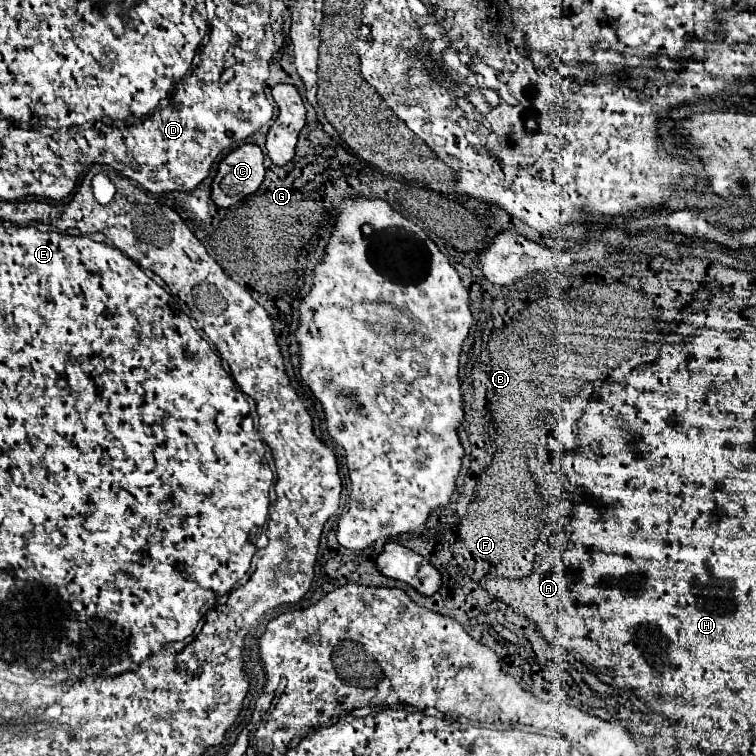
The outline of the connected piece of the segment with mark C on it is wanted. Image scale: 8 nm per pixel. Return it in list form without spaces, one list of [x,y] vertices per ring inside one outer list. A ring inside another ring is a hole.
[[[245,143],[219,163],[211,185],[211,197],[219,207],[231,207],[255,193],[263,183],[263,175],[263,153],[259,145]]]

